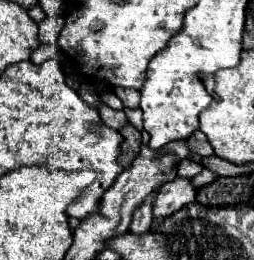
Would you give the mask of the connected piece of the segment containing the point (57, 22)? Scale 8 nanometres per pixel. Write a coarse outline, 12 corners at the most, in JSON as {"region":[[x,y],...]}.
{"region":[[46,16],[40,28],[42,44],[58,44],[58,32],[64,18]]}

